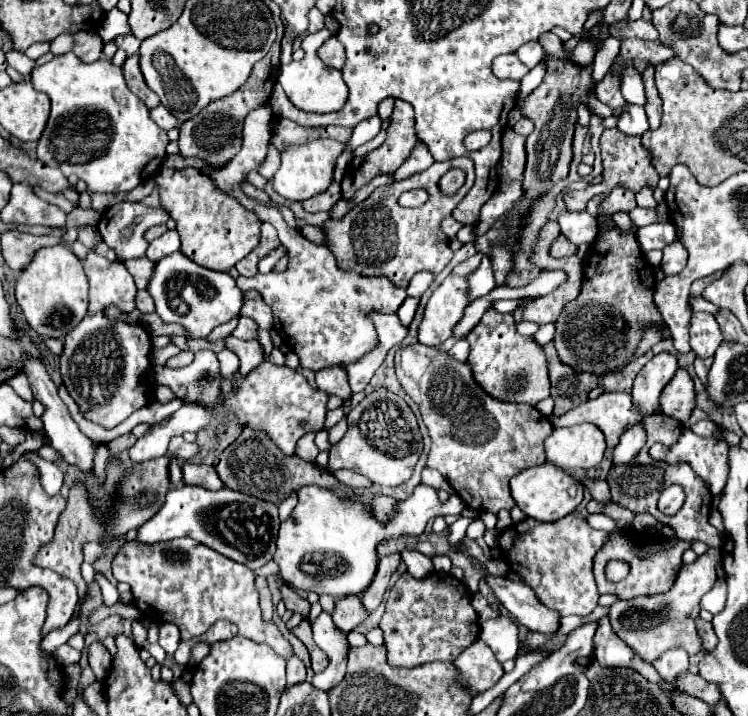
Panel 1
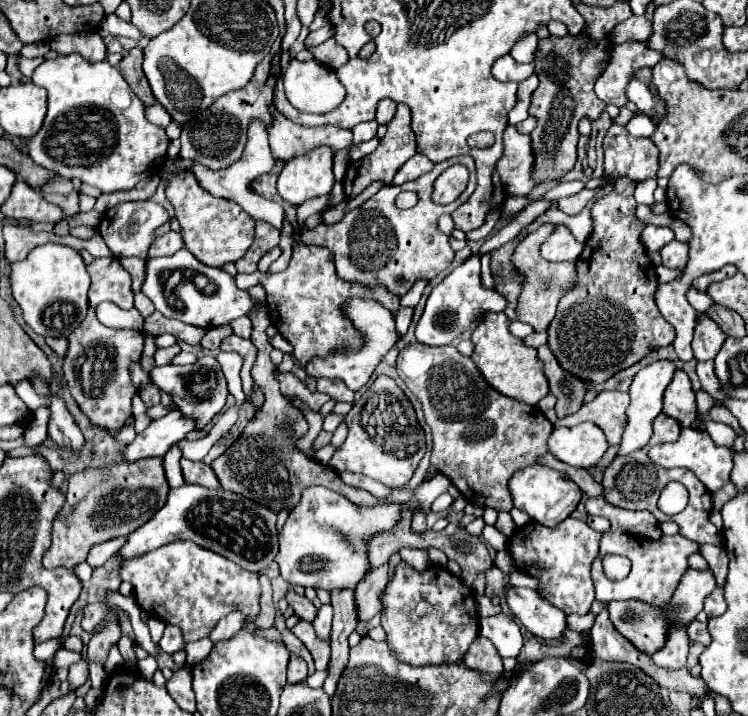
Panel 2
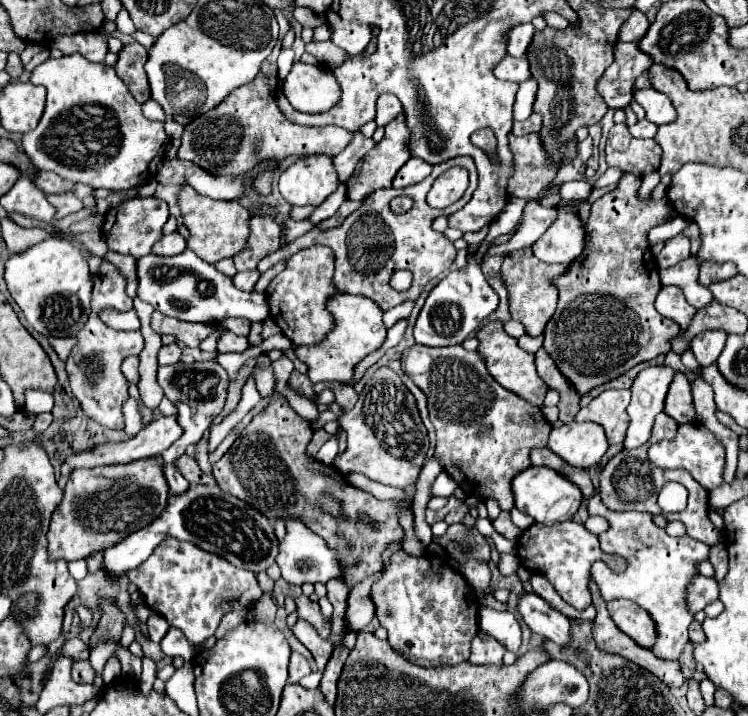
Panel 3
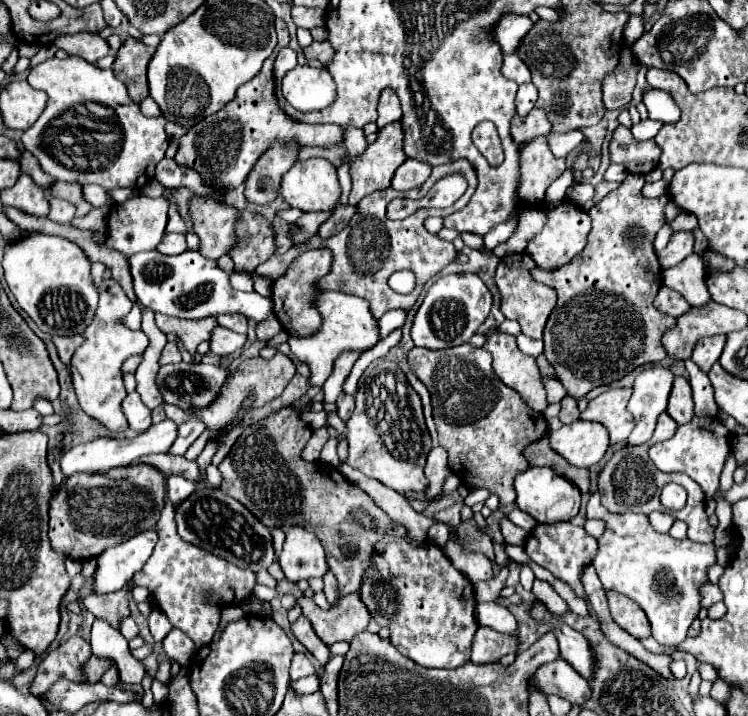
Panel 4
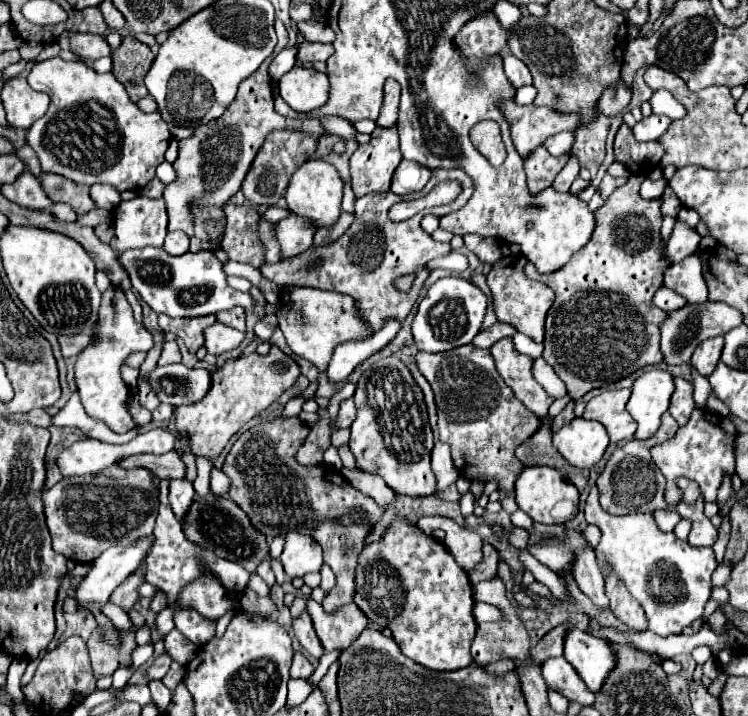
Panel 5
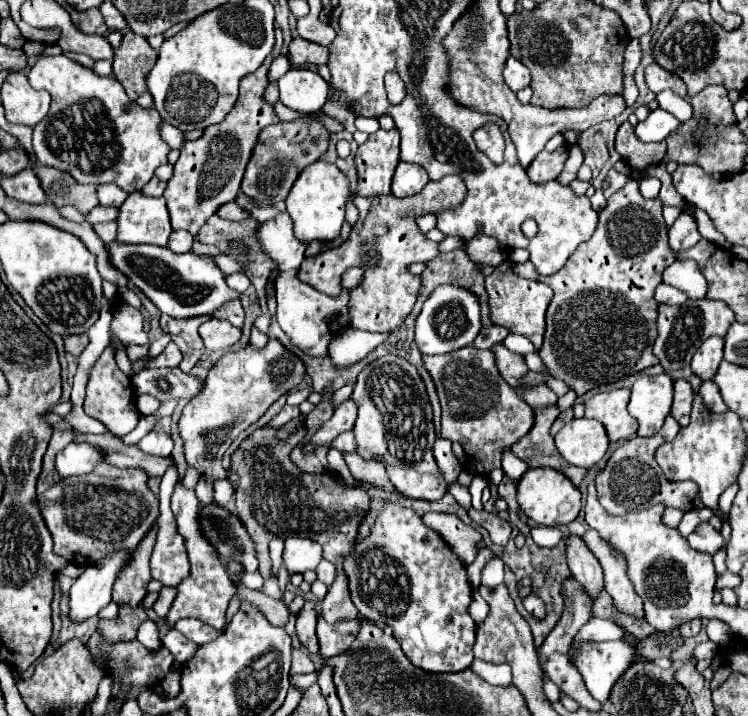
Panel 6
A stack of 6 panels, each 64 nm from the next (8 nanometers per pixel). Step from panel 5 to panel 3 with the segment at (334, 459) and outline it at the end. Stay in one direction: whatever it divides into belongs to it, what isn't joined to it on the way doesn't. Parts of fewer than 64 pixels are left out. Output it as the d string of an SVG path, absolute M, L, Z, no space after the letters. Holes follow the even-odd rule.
M332 436L322 448L318 451L318 456L316 460L326 465L332 465L335 457L338 454L338 438Z

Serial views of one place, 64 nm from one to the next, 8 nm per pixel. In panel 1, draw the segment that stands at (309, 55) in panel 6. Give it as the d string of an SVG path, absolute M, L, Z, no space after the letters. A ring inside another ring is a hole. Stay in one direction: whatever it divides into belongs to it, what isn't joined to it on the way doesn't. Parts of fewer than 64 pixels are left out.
M334 36L318 48L318 56L320 56L320 60L322 60L326 66L338 68L338 70L344 66L344 60L346 60L344 46L342 46Z

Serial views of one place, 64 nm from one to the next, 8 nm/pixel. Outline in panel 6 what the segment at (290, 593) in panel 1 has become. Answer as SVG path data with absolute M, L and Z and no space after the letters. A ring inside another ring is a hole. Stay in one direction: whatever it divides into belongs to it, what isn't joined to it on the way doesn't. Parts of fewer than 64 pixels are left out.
M320 616L318 620L318 640L320 640L320 656L332 658L340 652L344 652L358 634L358 620L350 622L338 622L334 626L326 624Z

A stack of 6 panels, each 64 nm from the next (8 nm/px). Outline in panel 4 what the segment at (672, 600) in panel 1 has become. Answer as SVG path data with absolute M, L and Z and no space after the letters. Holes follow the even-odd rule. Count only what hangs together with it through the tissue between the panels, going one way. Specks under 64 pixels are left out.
M706 582L702 588L704 588L702 590L702 608L708 608L708 606L712 606L712 604L716 604L716 602L720 602L724 598L716 584ZM606 590L606 596L610 602L612 618L620 628L624 628L634 638L648 638L650 636L650 624L646 622L644 610L640 610L634 600L630 600L628 596L624 596L616 590Z

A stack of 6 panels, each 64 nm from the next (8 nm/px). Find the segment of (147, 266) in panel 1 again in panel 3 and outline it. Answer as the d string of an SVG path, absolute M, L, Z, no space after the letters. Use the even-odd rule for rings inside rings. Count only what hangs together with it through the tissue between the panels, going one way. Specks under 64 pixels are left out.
M108 250L106 256L104 256L104 260L116 264L116 268L118 268L118 270L122 272L122 276L126 278L126 292L128 292L128 296L134 300L134 298L136 298L136 284L138 284L138 280L136 280L136 258Z

